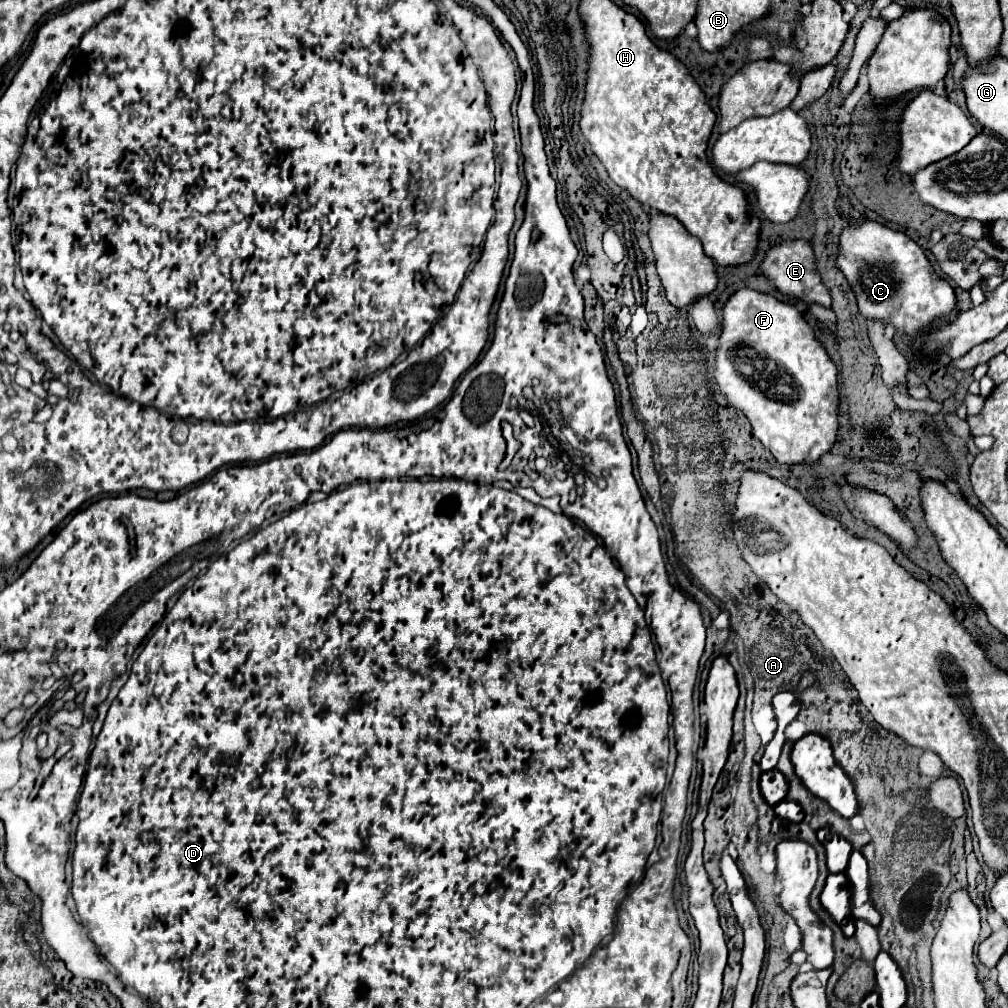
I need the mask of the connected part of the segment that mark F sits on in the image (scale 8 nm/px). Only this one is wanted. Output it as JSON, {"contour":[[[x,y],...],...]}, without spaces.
{"contour":[[[740,289],[738,293],[734,293],[724,309],[722,309],[722,315],[724,315],[724,323],[722,323],[722,335],[720,335],[720,347],[716,349],[716,383],[720,385],[724,397],[728,399],[730,405],[738,407],[744,411],[744,415],[748,417],[752,429],[754,429],[754,435],[762,441],[762,445],[774,455],[774,459],[778,463],[804,463],[804,465],[816,465],[820,461],[822,455],[830,453],[834,441],[836,441],[836,435],[838,435],[838,369],[834,365],[834,361],[828,357],[828,353],[824,351],[822,343],[816,339],[812,327],[804,321],[804,317],[798,313],[796,307],[788,305],[788,303],[782,303],[778,301],[776,297],[772,295],[764,295],[764,293],[758,293],[754,289]]]}

